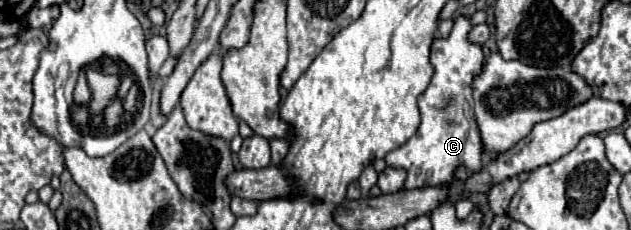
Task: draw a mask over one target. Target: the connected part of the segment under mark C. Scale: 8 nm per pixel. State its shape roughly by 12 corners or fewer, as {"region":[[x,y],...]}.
{"region":[[459,17],[433,41],[421,125],[385,155],[405,189],[473,175],[485,145],[471,105],[483,67]]}

